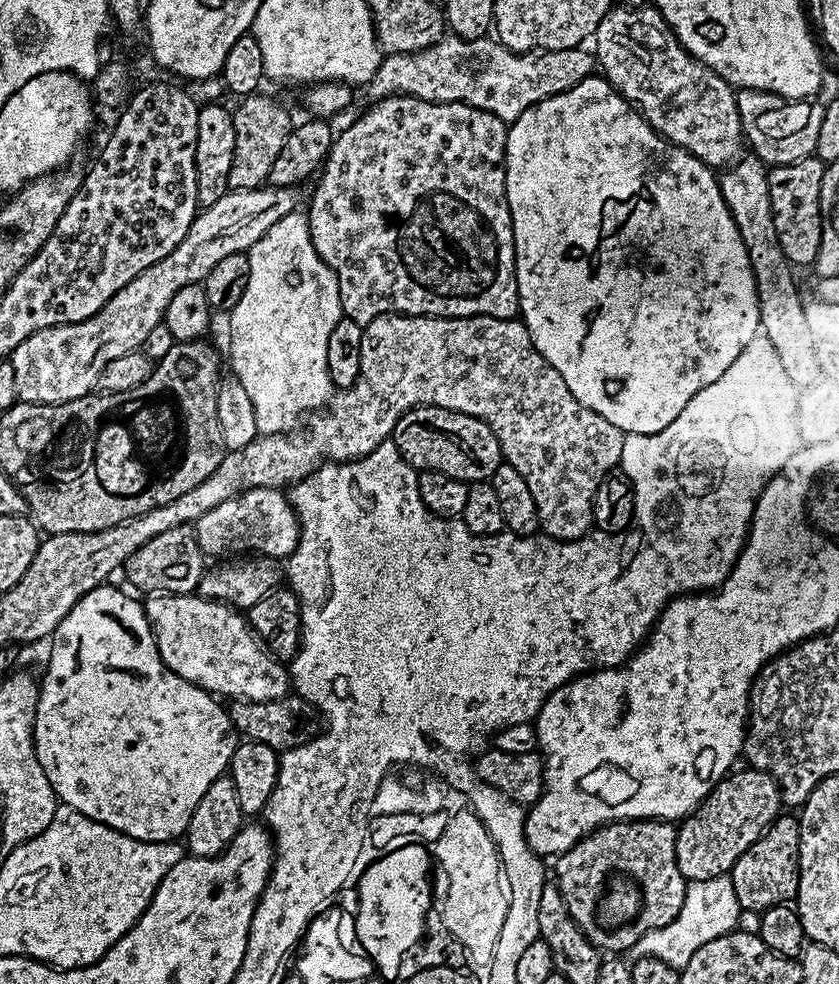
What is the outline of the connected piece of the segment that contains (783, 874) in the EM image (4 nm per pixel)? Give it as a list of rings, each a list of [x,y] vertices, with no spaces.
[[[781,814],[776,817],[774,823],[748,847],[746,854],[734,862],[732,871],[732,885],[734,894],[738,898],[741,908],[765,912],[770,906],[791,901],[798,890],[798,878],[800,877],[800,822],[795,815]]]

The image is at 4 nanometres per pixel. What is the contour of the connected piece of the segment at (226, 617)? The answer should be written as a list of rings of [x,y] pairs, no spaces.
[[[152,594],[143,601],[143,606],[152,624],[158,654],[174,674],[217,697],[229,696],[232,702],[270,702],[289,695],[289,669],[267,652],[239,611],[199,594]]]

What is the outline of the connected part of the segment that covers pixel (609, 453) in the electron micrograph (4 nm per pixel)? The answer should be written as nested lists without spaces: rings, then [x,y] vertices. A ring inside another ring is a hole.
[[[464,316],[464,324],[440,324],[440,328],[452,328],[452,336],[448,336],[448,332],[444,332],[444,336],[440,336],[440,340],[436,340],[436,344],[440,344],[440,348],[444,348],[444,360],[448,360],[448,364],[444,364],[443,368],[448,368],[448,376],[452,376],[452,372],[456,370],[456,380],[460,380],[460,372],[464,372],[464,380],[472,380],[472,384],[464,384],[464,388],[468,388],[468,392],[447,392],[447,396],[444,396],[444,392],[442,392],[439,395],[440,408],[449,408],[455,412],[478,418],[482,422],[486,422],[486,426],[490,426],[490,430],[494,430],[494,438],[498,438],[500,443],[501,457],[507,464],[514,466],[514,470],[518,470],[518,474],[522,474],[526,486],[530,486],[530,495],[534,498],[534,506],[538,506],[539,531],[545,537],[563,542],[580,540],[583,536],[589,535],[594,528],[592,499],[602,482],[602,478],[607,472],[613,471],[619,465],[625,433],[621,432],[618,426],[606,422],[606,418],[602,418],[594,410],[582,406],[582,402],[578,402],[578,398],[574,398],[574,394],[570,394],[566,382],[562,382],[562,374],[558,374],[558,370],[554,370],[554,366],[550,366],[550,362],[546,362],[542,353],[532,345],[532,336],[523,319],[503,320],[493,316]]]

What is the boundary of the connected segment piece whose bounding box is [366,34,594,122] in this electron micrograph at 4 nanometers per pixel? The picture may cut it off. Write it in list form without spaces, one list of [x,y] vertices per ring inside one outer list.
[[[445,35],[444,39],[438,41],[421,52],[407,52],[406,54],[388,54],[381,59],[378,70],[366,85],[366,91],[372,98],[383,98],[386,96],[417,96],[430,102],[449,104],[469,104],[478,110],[486,110],[506,122],[511,122],[536,104],[541,104],[546,98],[562,94],[574,86],[578,86],[583,80],[589,79],[594,72],[594,56],[587,47],[563,48],[553,52],[511,52],[495,38],[482,40],[464,40],[460,36]]]

